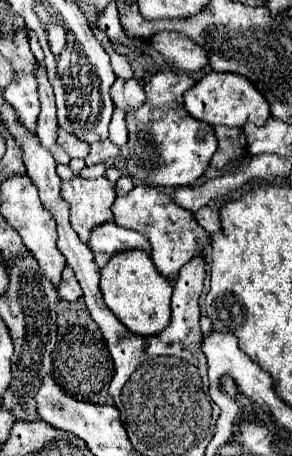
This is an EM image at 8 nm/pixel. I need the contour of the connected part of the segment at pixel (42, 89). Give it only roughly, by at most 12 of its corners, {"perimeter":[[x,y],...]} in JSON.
{"perimeter":[[37,63],[41,113],[37,133],[57,163],[71,157],[57,145],[53,87]]}

